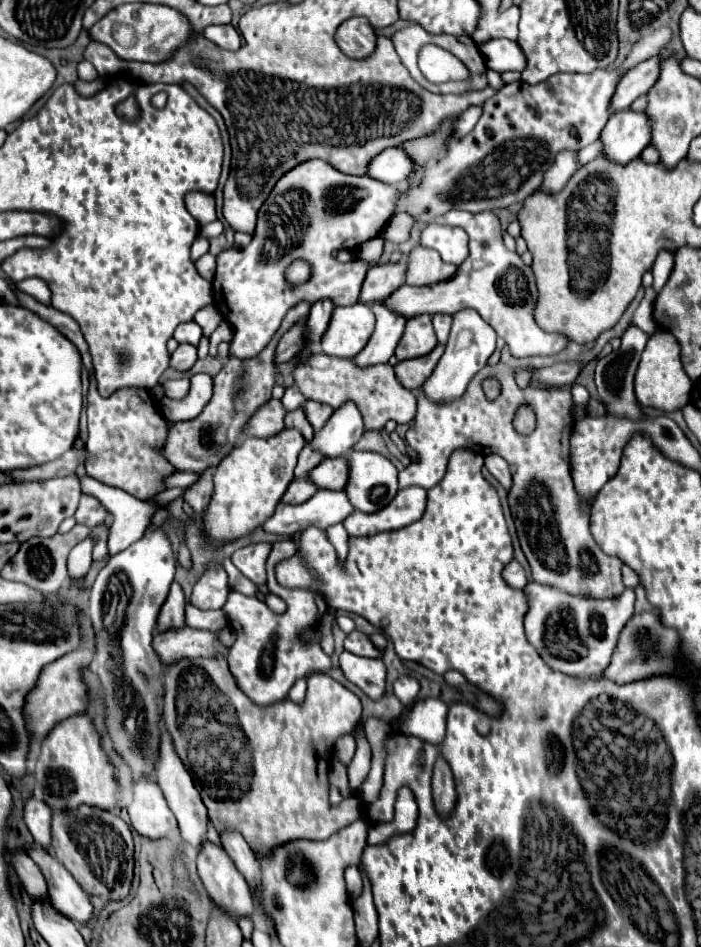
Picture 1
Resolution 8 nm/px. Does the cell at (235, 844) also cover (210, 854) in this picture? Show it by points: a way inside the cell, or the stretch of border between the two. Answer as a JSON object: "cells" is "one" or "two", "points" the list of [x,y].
{"cells":"two","points":[[223,847],[227,855],[235,862],[239,871],[247,879],[248,886],[255,891]]}

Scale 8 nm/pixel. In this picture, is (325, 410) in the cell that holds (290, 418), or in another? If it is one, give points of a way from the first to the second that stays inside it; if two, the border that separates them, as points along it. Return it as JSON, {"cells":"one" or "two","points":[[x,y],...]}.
{"cells":"two","points":[[302,408],[302,410],[304,411],[304,416],[306,416],[306,418],[309,420],[311,427],[314,429],[314,432]]}

